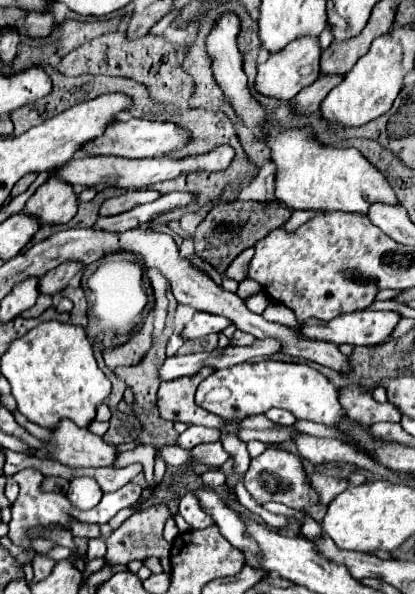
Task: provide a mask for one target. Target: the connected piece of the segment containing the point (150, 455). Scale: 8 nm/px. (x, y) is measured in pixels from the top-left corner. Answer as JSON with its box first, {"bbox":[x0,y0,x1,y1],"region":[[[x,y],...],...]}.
{"bbox":[114,445,164,489],"region":[[[138,445],[138,447],[132,449],[132,451],[124,451],[124,453],[120,453],[120,461],[116,461],[114,467],[124,467],[126,461],[130,461],[130,463],[138,461],[138,463],[144,465],[144,471],[148,471],[148,487],[160,489],[160,487],[164,485],[164,481],[162,481],[162,483],[156,483],[156,481],[154,481],[154,475],[152,475],[154,453],[156,453],[156,447],[154,447],[154,445]]]}

